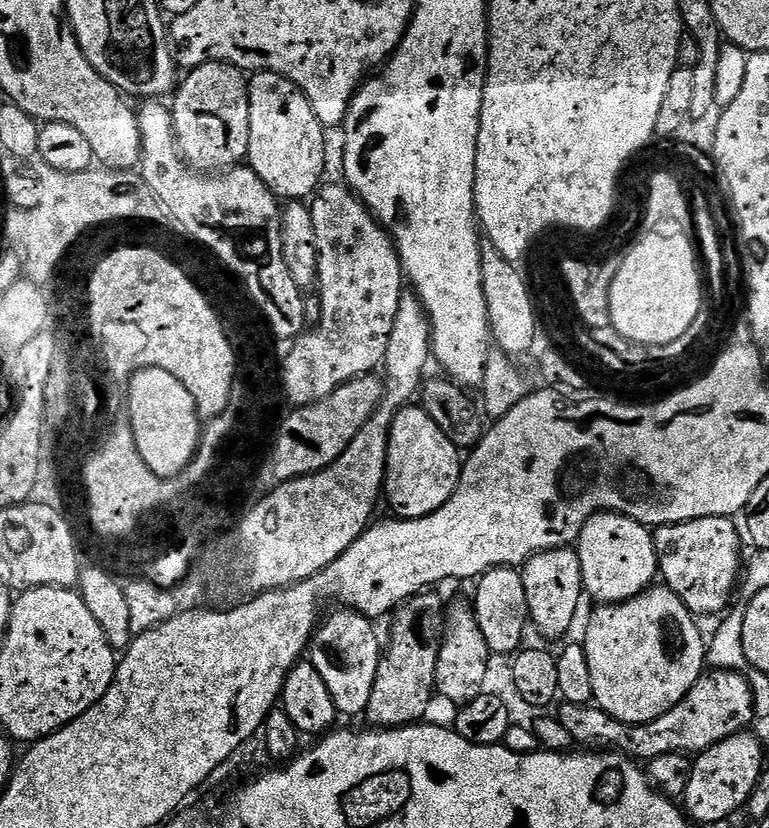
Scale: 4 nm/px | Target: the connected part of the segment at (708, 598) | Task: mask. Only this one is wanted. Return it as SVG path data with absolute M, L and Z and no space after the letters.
M711 516L687 520L681 524L661 524L655 529L659 575L667 588L678 594L678 598L682 598L684 605L697 618L719 617L727 613L733 603L732 595L738 592L742 580L742 532L738 524L736 529L735 523L737 524L735 519L727 516Z

